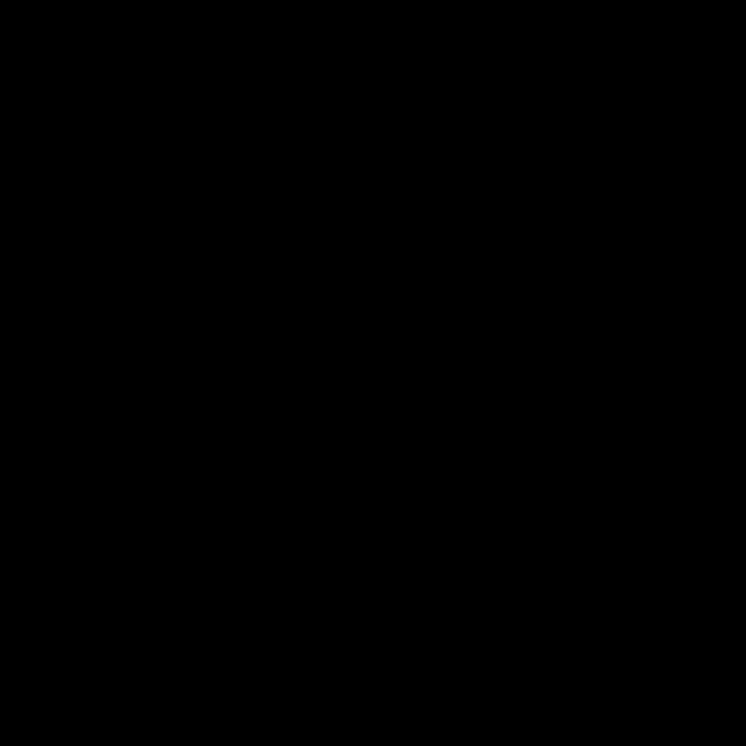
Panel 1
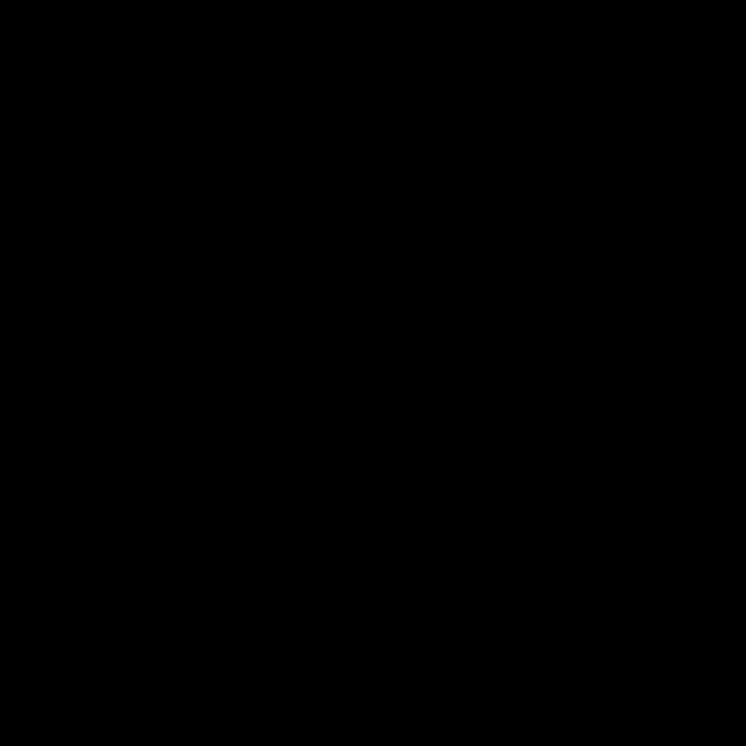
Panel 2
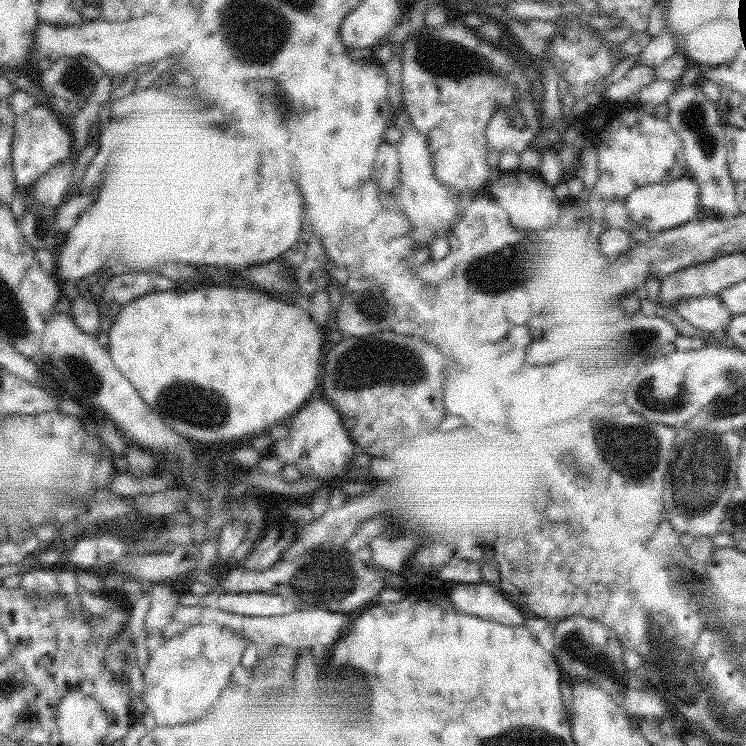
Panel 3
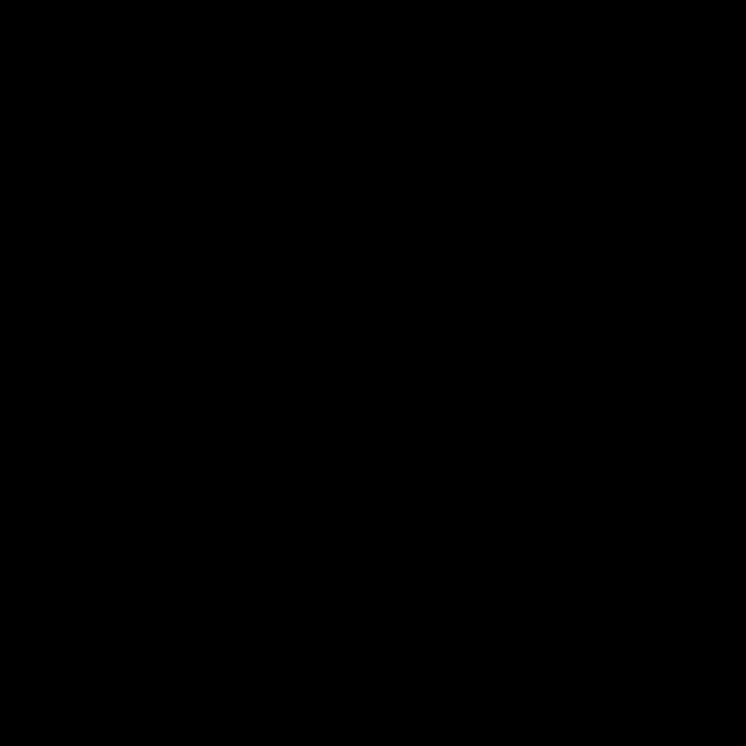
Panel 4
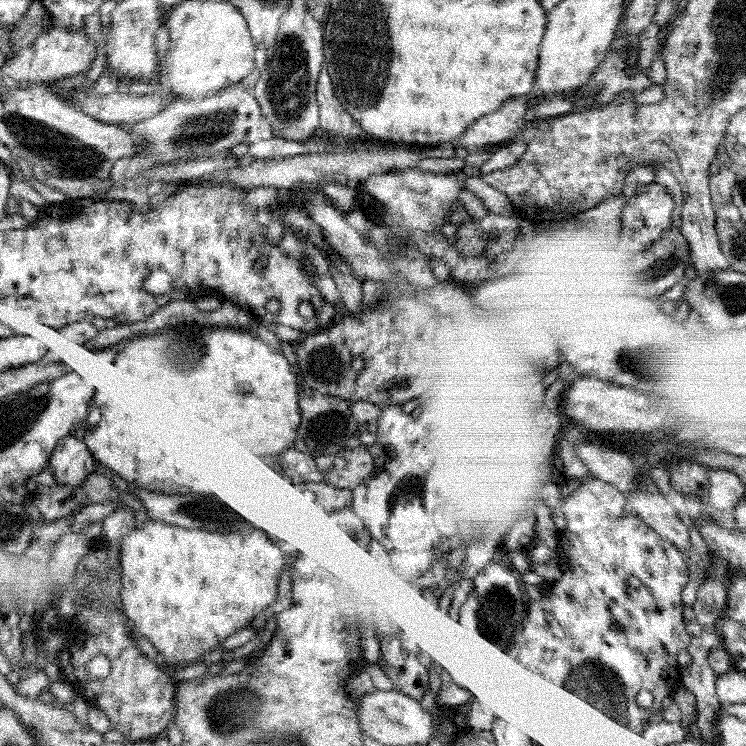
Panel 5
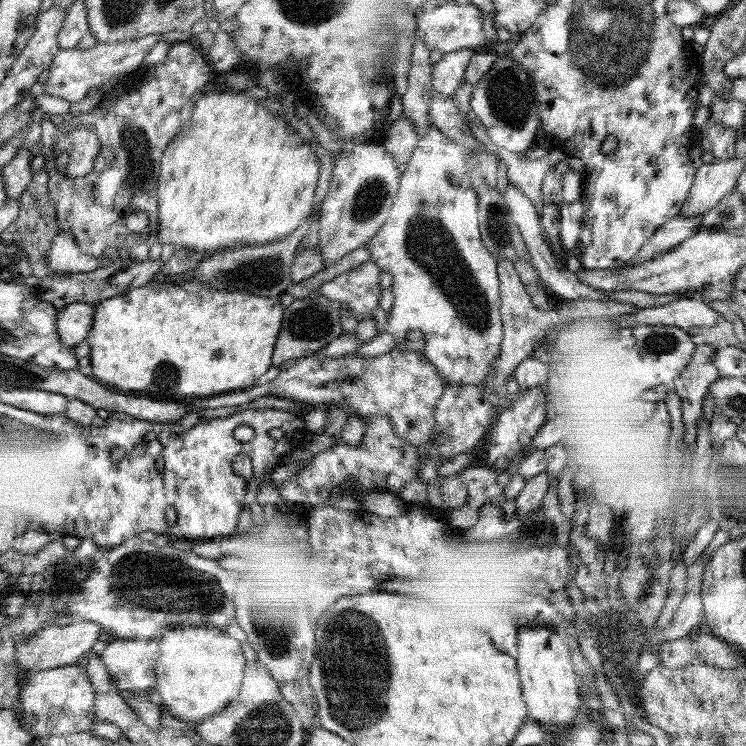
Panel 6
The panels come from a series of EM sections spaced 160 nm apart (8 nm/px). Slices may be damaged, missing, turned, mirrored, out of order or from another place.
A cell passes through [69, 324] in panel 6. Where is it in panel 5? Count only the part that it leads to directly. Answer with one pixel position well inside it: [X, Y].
[72, 463]

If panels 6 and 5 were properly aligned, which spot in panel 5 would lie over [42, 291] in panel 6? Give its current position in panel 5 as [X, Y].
[31, 478]

